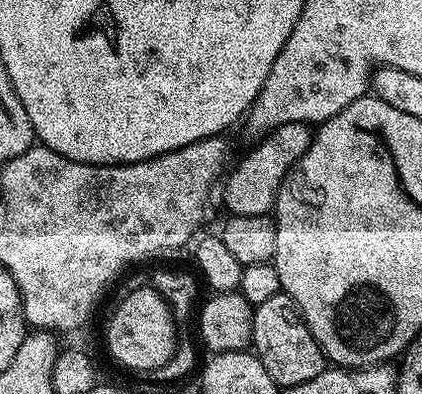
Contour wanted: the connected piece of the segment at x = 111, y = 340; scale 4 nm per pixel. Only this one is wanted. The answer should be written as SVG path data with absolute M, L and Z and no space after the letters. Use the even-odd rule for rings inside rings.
M153 286L132 289L115 306L110 316L110 329L106 332L106 344L110 347L111 358L134 372L152 374L172 358L178 346L178 328L170 307Z

